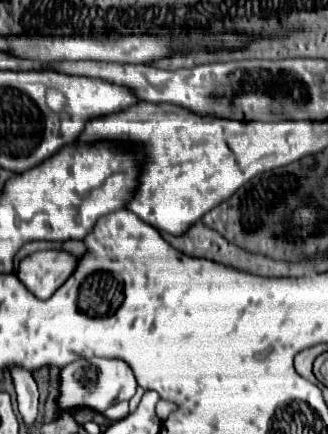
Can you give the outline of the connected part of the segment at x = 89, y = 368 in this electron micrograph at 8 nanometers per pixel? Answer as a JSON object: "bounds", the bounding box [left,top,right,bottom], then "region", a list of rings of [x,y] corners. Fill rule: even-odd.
{"bounds":[59,357,137,415],"region":[[[93,357],[91,361],[75,361],[61,369],[61,397],[59,409],[61,415],[69,413],[75,407],[89,407],[103,413],[107,407],[115,405],[117,401],[129,401],[135,395],[137,381],[131,367],[119,359],[99,359]]]}

